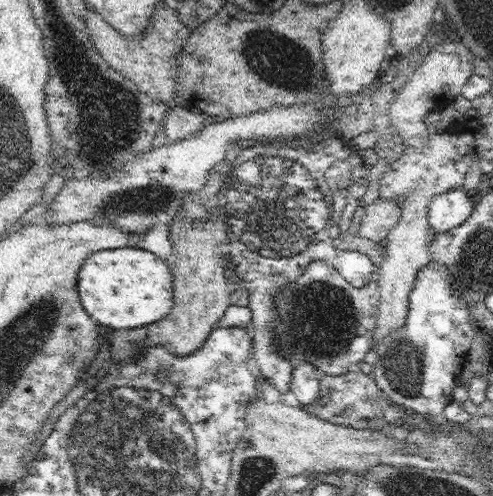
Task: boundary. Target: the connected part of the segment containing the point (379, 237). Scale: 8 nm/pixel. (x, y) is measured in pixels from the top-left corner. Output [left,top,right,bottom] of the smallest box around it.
[359,196,402,243]

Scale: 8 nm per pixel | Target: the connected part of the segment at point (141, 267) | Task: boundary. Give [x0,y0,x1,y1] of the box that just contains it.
[78,247,173,330]

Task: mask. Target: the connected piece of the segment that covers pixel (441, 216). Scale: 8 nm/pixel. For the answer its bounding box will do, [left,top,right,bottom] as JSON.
[427,187,474,232]

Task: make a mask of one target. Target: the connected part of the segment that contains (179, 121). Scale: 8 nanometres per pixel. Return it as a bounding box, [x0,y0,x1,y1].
[161,106,208,143]

